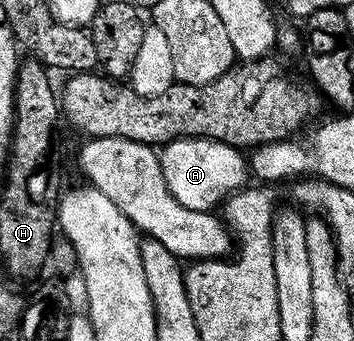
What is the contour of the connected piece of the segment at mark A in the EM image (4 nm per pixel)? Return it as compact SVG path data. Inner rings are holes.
M186 136L183 140L161 145L158 166L170 196L180 206L197 212L214 212L218 203L219 207L247 183L247 157L231 144L215 140Z

